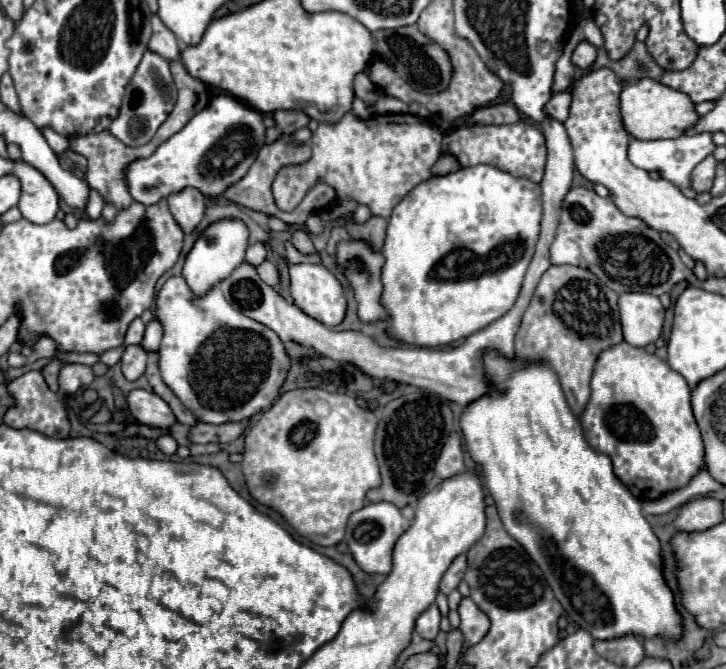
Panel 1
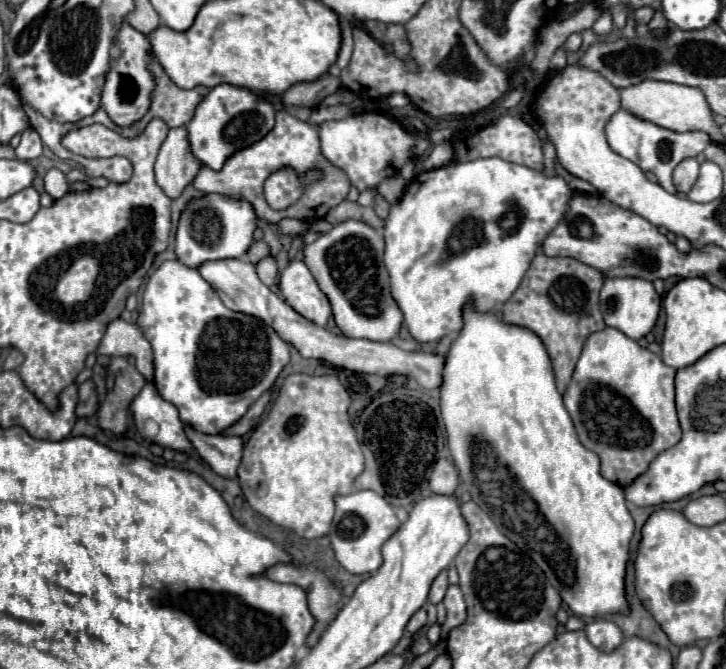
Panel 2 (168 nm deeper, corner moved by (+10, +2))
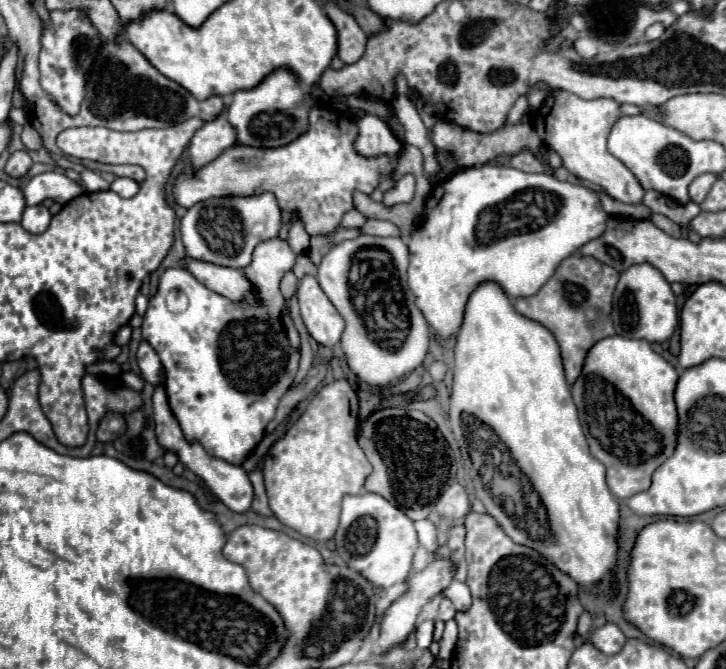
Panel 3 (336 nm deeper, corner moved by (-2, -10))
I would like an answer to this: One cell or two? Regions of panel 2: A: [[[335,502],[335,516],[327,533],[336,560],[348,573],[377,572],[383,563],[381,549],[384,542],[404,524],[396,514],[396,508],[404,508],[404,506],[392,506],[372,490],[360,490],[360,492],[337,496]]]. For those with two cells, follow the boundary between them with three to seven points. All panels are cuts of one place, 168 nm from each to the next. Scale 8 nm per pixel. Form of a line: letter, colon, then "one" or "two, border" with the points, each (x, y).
A: one

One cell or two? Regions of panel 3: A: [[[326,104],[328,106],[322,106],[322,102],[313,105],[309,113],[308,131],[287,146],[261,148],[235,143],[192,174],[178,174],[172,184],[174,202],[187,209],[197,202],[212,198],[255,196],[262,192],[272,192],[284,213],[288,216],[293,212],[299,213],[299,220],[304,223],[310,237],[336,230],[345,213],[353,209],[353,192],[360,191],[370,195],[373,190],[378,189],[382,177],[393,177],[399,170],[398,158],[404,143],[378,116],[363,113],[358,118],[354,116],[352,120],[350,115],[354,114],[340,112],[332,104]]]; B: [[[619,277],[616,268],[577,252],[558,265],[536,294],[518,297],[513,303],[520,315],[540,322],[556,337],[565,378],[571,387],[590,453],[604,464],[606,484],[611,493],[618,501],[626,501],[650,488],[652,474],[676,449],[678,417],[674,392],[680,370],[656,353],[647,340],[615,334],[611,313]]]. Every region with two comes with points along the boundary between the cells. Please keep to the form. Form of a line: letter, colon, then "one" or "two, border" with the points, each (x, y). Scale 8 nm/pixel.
A: two, border (357, 118), (358, 132), (354, 147), (361, 154), (366, 156), (378, 154), (398, 155)
B: two, border (615, 334), (599, 339), (586, 352), (581, 371), (571, 387)

